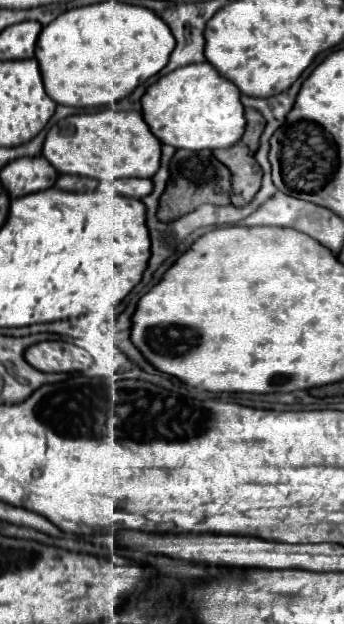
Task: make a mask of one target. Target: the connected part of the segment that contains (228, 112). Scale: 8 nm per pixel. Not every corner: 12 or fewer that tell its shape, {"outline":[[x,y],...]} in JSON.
{"outline":[[209,64],[161,76],[141,98],[173,148],[233,146],[245,132],[239,88]]}

